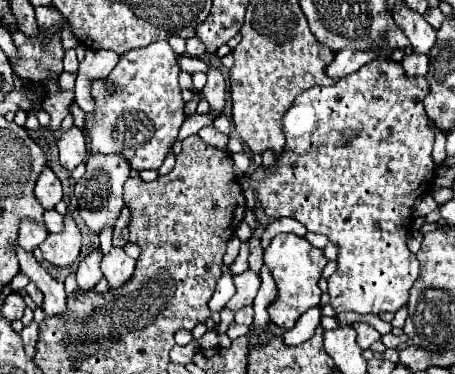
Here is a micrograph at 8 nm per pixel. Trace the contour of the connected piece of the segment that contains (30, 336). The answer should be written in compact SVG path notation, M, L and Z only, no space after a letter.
M32 320L28 326L24 326L24 330L20 332L22 340L24 340L24 350L26 354L32 358L34 350L36 350L36 340L38 340L38 324Z

